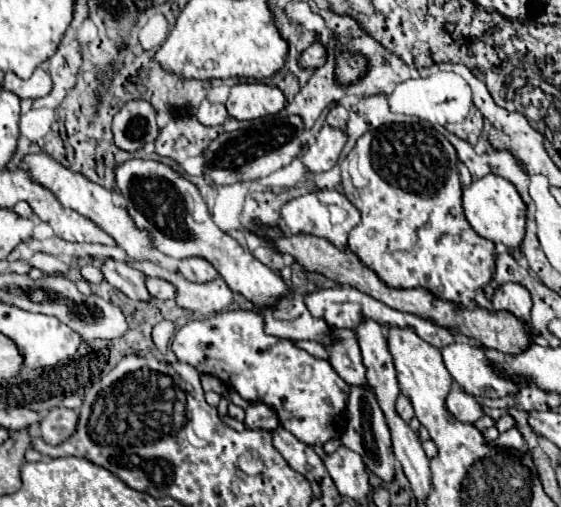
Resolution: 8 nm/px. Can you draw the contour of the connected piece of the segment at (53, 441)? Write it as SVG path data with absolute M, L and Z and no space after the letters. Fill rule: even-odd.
M56 407L48 415L42 417L40 429L42 437L50 445L58 445L66 441L78 427L78 411L66 409L66 407Z

